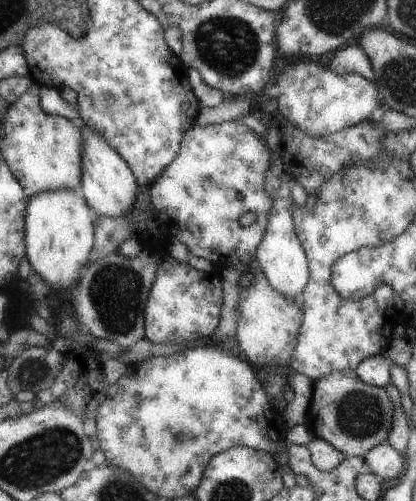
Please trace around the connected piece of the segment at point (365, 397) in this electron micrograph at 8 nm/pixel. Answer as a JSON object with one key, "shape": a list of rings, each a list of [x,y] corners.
{"shape":[[[339,371],[329,373],[315,381],[309,416],[307,427],[313,437],[321,437],[334,449],[343,453],[346,458],[360,457],[371,451],[373,447],[387,443],[387,435],[389,435],[389,429],[393,423],[393,403],[385,388],[364,383],[354,372]]]}

